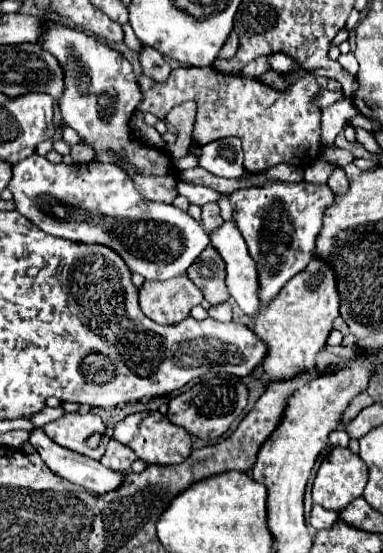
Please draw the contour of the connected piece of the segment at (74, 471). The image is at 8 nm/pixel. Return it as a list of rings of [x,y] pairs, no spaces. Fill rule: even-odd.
[[[33,428],[29,432],[29,444],[41,454],[43,462],[61,478],[83,486],[93,494],[107,494],[117,490],[123,484],[123,474],[115,470],[107,470],[101,462],[83,458],[71,450],[63,450],[51,438],[43,434],[41,428]]]

